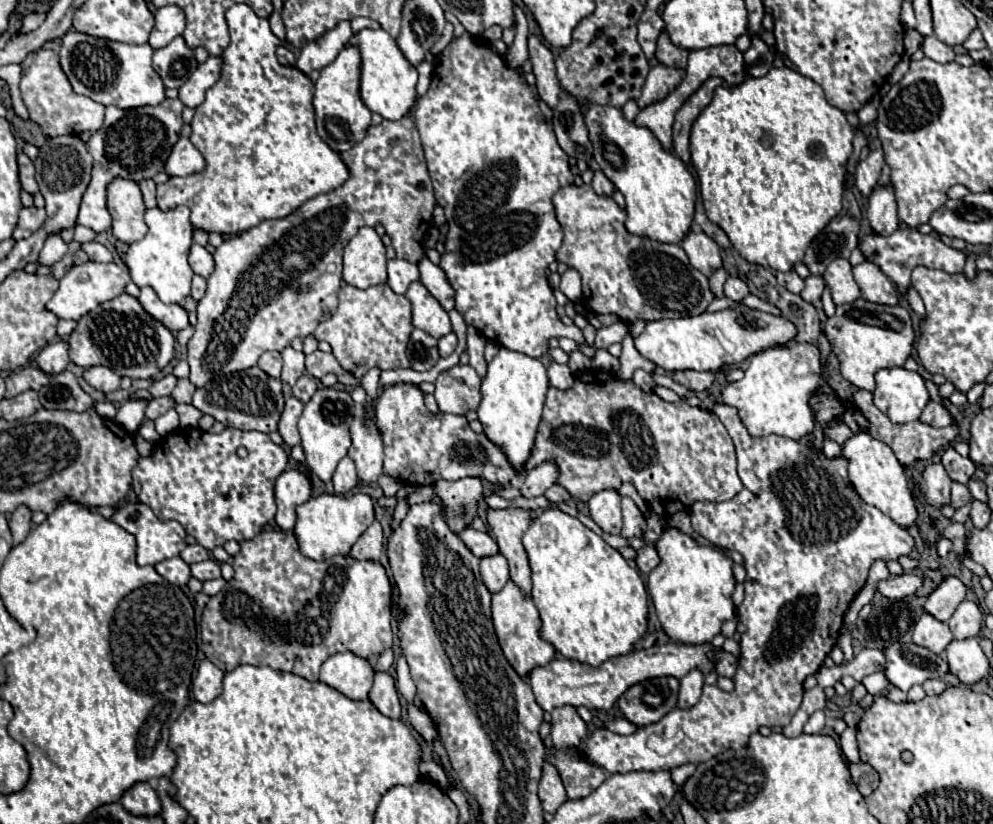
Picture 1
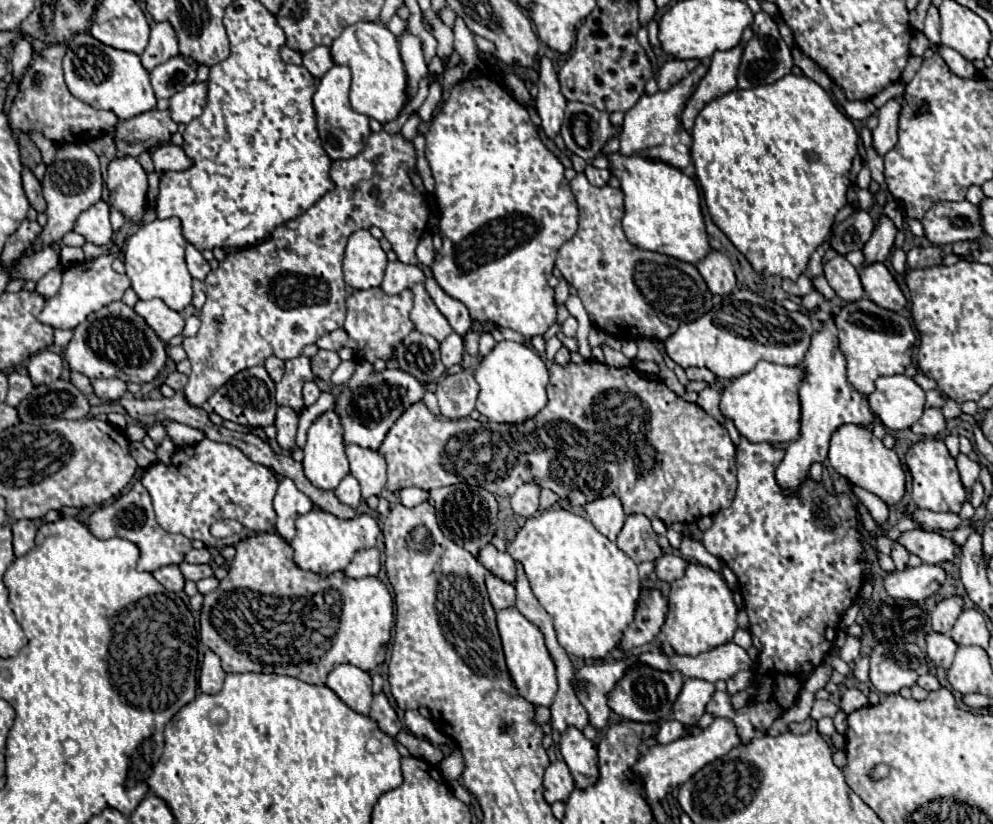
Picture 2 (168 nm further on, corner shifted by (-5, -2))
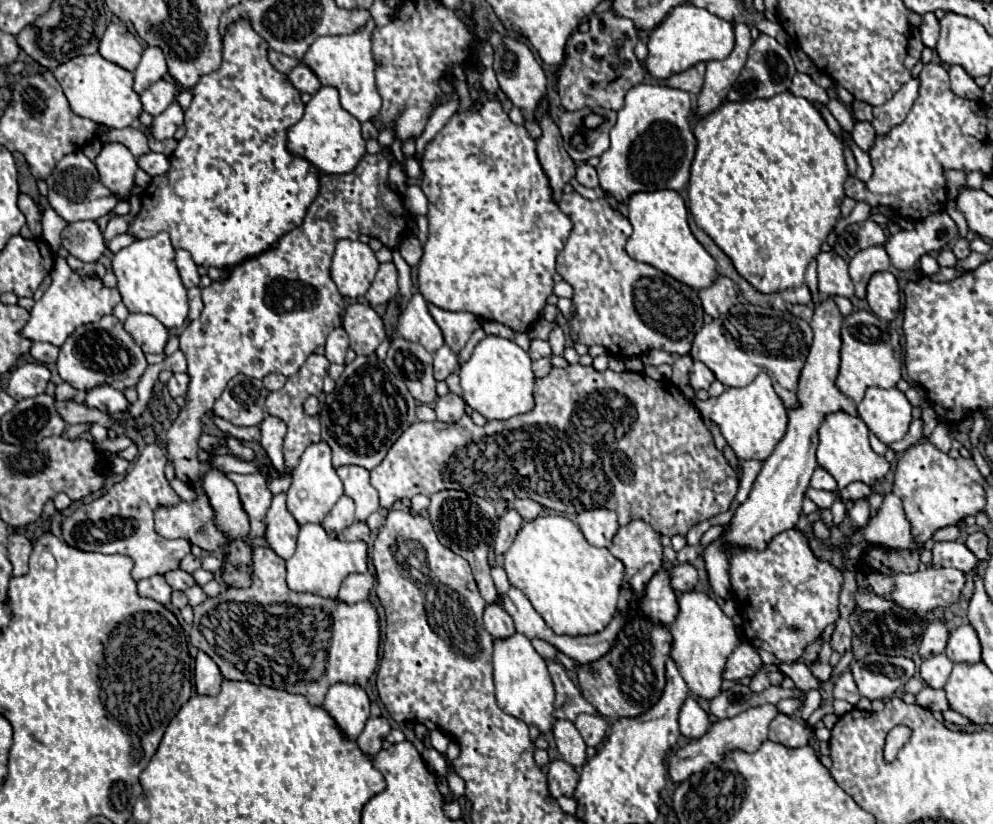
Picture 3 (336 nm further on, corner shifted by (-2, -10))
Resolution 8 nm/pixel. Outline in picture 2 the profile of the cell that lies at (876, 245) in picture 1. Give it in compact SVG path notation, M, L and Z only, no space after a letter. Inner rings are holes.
M929 246L929 248L913 248L907 254L907 266L909 268L925 268L925 266L935 266L941 264L941 248Z

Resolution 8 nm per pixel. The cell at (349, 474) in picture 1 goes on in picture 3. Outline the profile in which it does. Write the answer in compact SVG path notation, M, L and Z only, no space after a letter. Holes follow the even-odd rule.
M342 496L334 506L332 510L328 512L328 516L324 518L322 526L336 534L340 530L344 530L346 526L350 526L354 522L354 504L352 504L352 498L350 496Z

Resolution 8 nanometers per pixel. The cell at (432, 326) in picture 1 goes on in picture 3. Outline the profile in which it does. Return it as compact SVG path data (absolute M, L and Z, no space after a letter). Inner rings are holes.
M414 292L408 302L408 308L400 314L398 332L408 342L422 344L428 352L436 352L444 344L444 336L434 318L430 316L426 300L420 292Z

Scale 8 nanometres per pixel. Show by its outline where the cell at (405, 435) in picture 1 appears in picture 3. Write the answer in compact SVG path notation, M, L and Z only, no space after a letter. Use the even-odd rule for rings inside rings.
M572 364L568 368L552 368L548 376L538 378L536 380L536 388L534 388L534 398L536 398L536 406L534 410L514 416L512 420L492 420L486 422L484 426L476 426L468 416L462 418L462 426L460 424L444 424L444 422L420 422L416 420L412 426L408 426L408 430L404 430L404 434L392 444L392 448L388 450L386 458L372 470L372 486L378 490L380 494L380 506L390 508L396 500L402 498L412 498L416 494L422 496L432 496L436 492L442 490L464 490L468 494L476 494L482 498L490 498L490 500L516 500L516 498L534 498L538 500L542 506L558 510L558 512L566 512L566 514L580 514L582 510L586 510L586 504L592 502L592 508L610 508L618 514L618 522L624 526L632 520L644 520L648 522L656 532L660 534L682 534L686 536L688 530L704 520L712 520L718 514L730 510L730 504L738 492L738 478L734 468L728 464L728 460L724 458L724 454L716 448L714 438L710 434L710 430L706 428L706 424L702 422L700 412L694 408L694 404L690 400L686 400L678 388L674 388L672 382L656 382L652 378L648 378L642 372L612 372L612 370L604 370L598 372L594 370L594 366L582 366L582 364Z

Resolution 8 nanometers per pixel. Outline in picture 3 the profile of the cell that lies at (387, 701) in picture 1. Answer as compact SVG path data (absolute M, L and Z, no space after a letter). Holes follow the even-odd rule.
M378 716L378 718L370 718L366 722L366 728L364 732L358 736L358 744L360 748L370 754L370 756L376 756L380 750L382 750L382 742L384 738L390 734L390 722L384 718L384 716Z

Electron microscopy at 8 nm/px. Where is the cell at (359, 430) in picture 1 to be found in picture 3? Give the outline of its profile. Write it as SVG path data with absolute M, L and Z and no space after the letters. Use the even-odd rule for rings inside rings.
M340 466L338 476L344 482L344 494L356 502L356 520L366 520L380 508L378 492L370 484L370 472L360 466Z

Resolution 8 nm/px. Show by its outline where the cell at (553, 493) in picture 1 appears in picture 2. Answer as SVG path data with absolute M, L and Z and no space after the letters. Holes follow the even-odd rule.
M541 490L541 496L539 496L539 510L549 510L557 504L559 496L555 496L555 492L551 490Z

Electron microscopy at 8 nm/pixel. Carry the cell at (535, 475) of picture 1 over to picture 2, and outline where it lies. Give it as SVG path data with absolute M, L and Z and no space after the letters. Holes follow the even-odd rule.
M523 484L517 488L517 492L511 496L511 508L519 516L535 516L539 510L539 492L541 488L537 484Z

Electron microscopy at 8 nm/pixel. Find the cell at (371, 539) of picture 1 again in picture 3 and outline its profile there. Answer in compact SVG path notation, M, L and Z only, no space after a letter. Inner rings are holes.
M368 572L346 576L346 580L344 580L342 586L340 586L338 598L340 598L342 602L348 602L348 604L366 600L368 594L370 594L370 590L372 590L372 586L374 586L374 576L368 574Z

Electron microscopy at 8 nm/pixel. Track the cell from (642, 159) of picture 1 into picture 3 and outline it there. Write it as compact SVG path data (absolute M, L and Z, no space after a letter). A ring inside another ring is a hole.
M654 190L654 192L634 192L628 200L628 220L634 228L626 242L626 252L638 262L646 262L664 274L692 286L706 288L718 276L714 258L702 248L688 226L688 210L682 196L676 190Z

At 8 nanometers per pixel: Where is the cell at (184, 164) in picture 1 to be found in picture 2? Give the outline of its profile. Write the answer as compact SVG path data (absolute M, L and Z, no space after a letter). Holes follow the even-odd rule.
M165 144L155 150L153 154L153 164L157 172L167 172L167 170L187 170L191 166L191 160L185 156L181 146L175 144Z

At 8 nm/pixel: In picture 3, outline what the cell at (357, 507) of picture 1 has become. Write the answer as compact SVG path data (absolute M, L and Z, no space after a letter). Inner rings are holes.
M304 524L300 526L298 544L294 556L286 562L288 576L286 582L296 592L312 592L326 598L332 598L338 594L340 582L352 574L352 572L364 572L366 570L366 542L346 542L328 536L328 532L322 528L322 524Z

